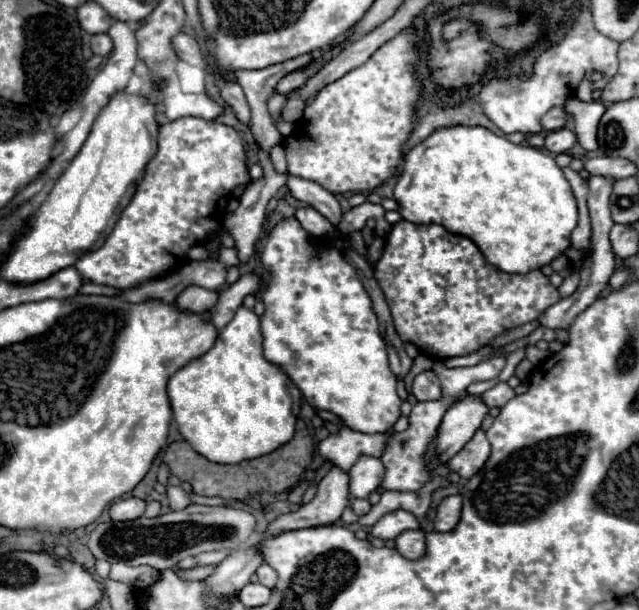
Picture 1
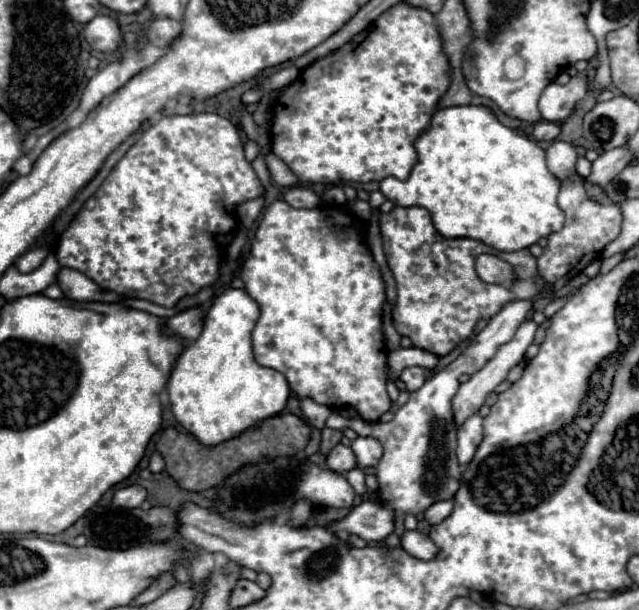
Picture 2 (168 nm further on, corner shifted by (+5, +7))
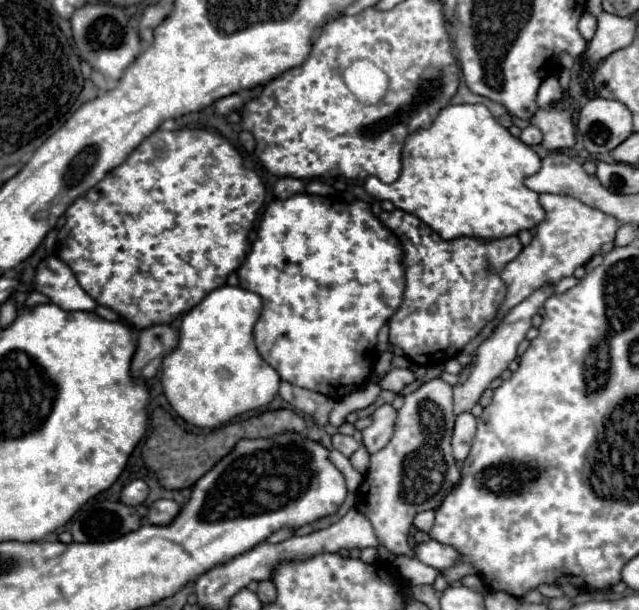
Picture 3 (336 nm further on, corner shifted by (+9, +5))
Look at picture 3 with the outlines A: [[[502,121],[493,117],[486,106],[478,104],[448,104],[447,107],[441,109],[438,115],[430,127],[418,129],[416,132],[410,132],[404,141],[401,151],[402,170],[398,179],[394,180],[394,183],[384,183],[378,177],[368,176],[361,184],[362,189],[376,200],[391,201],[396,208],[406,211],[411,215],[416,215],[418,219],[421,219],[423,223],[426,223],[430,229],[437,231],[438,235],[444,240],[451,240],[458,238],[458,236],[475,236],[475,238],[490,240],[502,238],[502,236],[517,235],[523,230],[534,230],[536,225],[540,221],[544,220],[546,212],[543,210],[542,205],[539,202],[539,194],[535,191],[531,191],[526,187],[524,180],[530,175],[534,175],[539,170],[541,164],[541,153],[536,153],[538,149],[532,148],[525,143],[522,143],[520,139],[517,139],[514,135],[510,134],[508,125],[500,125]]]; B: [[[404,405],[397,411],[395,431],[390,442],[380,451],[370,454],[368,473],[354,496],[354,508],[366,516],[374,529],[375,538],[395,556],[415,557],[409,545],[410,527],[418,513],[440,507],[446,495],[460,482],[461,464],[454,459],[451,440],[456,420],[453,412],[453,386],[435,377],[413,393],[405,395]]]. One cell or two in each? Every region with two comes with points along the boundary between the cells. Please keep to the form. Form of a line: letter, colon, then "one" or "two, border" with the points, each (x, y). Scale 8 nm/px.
A: one
B: one

